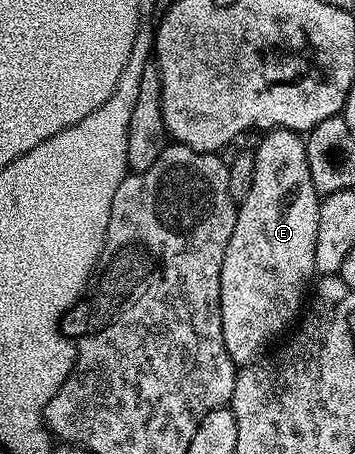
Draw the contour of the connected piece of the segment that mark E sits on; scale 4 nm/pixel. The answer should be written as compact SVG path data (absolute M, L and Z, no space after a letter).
M268 130L260 138L263 139L259 146L254 147L253 188L249 196L238 203L233 236L229 236L229 248L225 248L225 260L221 260L223 339L229 356L237 364L255 361L291 321L294 323L300 317L305 295L316 277L317 216L321 195L313 188L309 176L307 143L293 130Z

